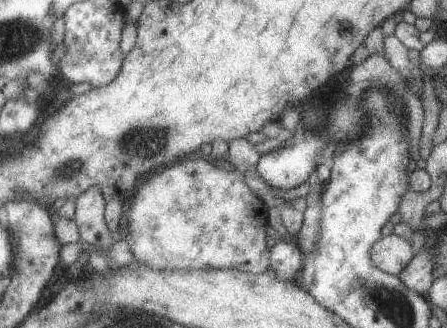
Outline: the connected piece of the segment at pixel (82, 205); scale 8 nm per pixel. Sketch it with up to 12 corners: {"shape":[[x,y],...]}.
{"shape":[[96,185],[80,193],[73,220],[82,242],[110,247],[105,198]]}

